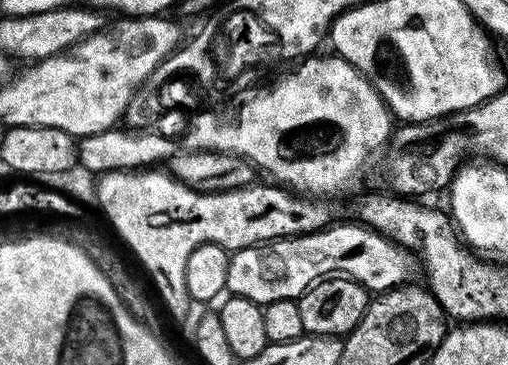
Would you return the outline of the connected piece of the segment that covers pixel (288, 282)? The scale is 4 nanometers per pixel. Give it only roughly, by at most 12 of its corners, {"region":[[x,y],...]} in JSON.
{"region":[[365,224],[237,249],[226,292],[265,306],[335,274],[370,294],[413,277]]}

